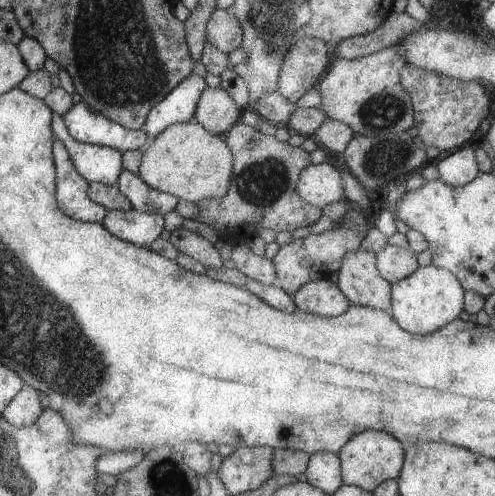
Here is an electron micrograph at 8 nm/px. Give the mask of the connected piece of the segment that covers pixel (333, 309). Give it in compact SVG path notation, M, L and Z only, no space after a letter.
M329 279L306 282L292 297L297 310L322 317L339 316L351 304L339 287Z

